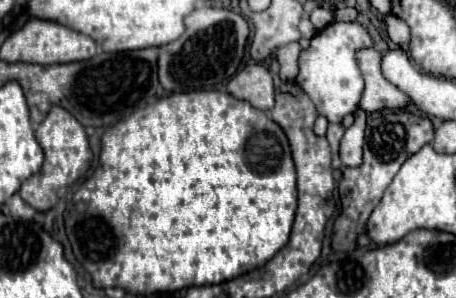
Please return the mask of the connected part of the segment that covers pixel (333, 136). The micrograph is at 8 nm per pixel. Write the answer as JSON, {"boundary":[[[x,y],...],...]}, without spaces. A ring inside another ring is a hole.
{"boundary":[[[328,124],[328,132],[326,132],[326,138],[330,142],[330,150],[332,150],[332,166],[334,168],[340,168],[340,158],[338,158],[338,144],[344,136],[346,128],[342,124]]]}

